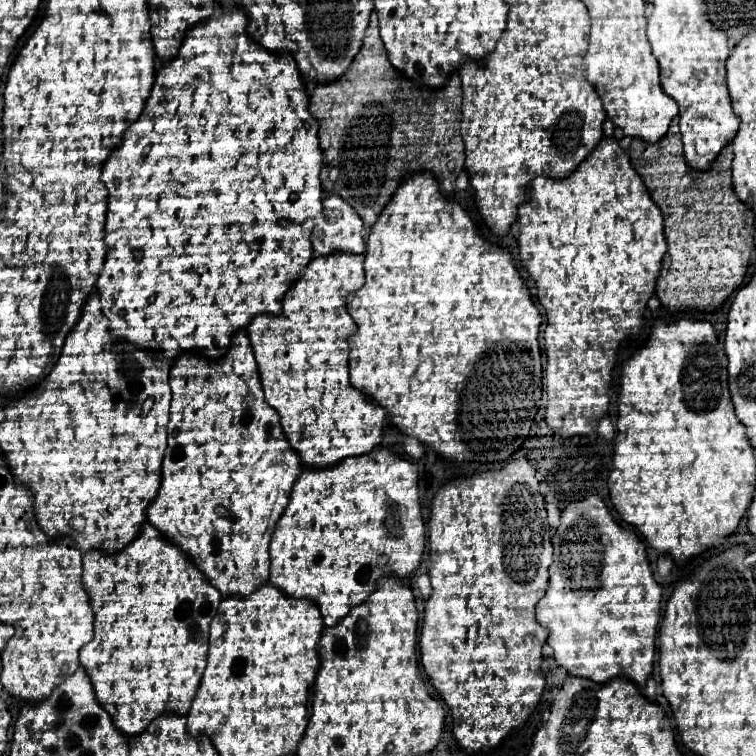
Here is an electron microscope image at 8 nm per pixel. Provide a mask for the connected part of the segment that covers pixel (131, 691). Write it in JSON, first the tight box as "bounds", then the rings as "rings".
{"bounds":[80,521,222,735],"rings":[[[144,521],[138,537],[118,553],[86,551],[82,583],[94,611],[94,637],[80,649],[80,663],[94,685],[96,699],[112,715],[116,727],[124,735],[138,735],[164,711],[186,715],[206,667],[208,625],[222,601],[220,591],[206,581],[178,545],[160,535],[148,521]]]}

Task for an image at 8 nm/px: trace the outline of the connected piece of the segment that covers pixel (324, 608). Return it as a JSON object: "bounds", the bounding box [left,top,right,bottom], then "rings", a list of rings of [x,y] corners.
{"bounds":[270,447,426,627],"rings":[[[376,447],[372,449],[368,455],[358,455],[358,457],[348,457],[342,459],[340,463],[332,465],[332,467],[304,467],[300,477],[296,479],[292,493],[290,493],[290,501],[282,513],[282,517],[276,523],[276,531],[272,533],[272,541],[270,541],[270,583],[276,585],[278,589],[282,589],[286,595],[296,597],[296,599],[312,599],[322,613],[324,625],[332,627],[336,625],[344,615],[348,615],[348,611],[360,603],[364,603],[368,599],[368,595],[374,591],[376,587],[376,579],[382,575],[396,575],[400,579],[410,577],[424,553],[424,545],[426,545],[426,537],[424,537],[424,519],[420,513],[420,497],[418,497],[418,471],[416,465],[412,465],[408,459],[392,453],[388,447]]]}

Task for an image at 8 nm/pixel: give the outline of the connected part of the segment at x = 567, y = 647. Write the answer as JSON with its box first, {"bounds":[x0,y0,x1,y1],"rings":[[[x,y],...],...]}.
{"bounds":[536,495,662,689],"rings":[[[596,495],[580,501],[570,501],[560,515],[560,525],[554,533],[554,563],[550,565],[550,581],[546,595],[536,605],[536,619],[550,629],[548,645],[554,649],[554,659],[570,675],[586,677],[596,683],[606,683],[616,675],[626,675],[644,689],[652,673],[656,653],[656,629],[660,621],[662,587],[656,583],[650,569],[644,541],[628,527],[614,521],[606,503]]]}

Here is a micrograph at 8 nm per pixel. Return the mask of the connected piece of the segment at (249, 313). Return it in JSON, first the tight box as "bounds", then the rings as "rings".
{"bounds":[96,5,324,359],"rings":[[[220,5],[210,19],[190,27],[178,55],[162,63],[162,67],[158,69],[152,93],[146,99],[140,117],[128,127],[128,133],[124,133],[120,145],[112,149],[112,155],[104,163],[102,171],[102,181],[108,189],[108,211],[104,227],[106,261],[96,283],[102,299],[102,311],[110,321],[110,327],[116,335],[114,339],[128,339],[142,349],[160,349],[164,351],[166,359],[174,359],[184,351],[196,351],[210,359],[222,357],[230,347],[230,337],[236,331],[244,329],[254,315],[280,313],[284,293],[298,279],[298,273],[314,255],[310,243],[314,221],[306,219],[314,219],[322,211],[324,191],[318,177],[322,167],[322,151],[318,145],[320,125],[316,123],[316,119],[312,119],[312,113],[308,109],[310,97],[292,55],[280,55],[280,51],[264,51],[264,47],[248,39],[246,27],[248,15],[244,15],[240,7],[224,11],[224,7]]]}

